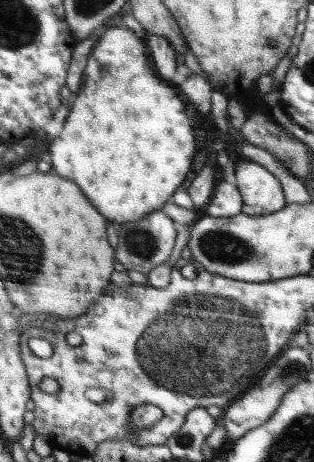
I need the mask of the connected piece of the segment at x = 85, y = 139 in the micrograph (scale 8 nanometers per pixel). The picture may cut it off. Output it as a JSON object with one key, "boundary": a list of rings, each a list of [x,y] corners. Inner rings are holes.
{"boundary":[[[122,25],[100,33],[84,80],[84,89],[75,98],[64,131],[49,149],[53,171],[68,179],[76,179],[76,183],[92,195],[92,203],[96,203],[112,223],[124,225],[144,219],[156,209],[162,210],[162,205],[170,200],[170,195],[178,189],[193,165],[194,131],[186,117],[184,101],[166,81],[156,77],[148,63],[146,45],[130,29],[122,29]]]}

